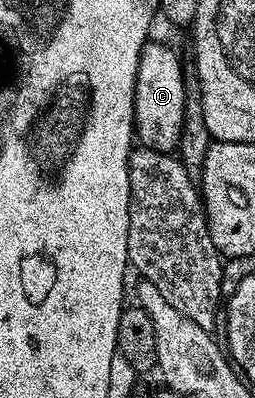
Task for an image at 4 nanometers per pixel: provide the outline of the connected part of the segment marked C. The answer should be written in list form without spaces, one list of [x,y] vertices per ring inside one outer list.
[[[155,41],[144,45],[141,61],[137,65],[135,86],[135,133],[142,146],[164,153],[174,152],[178,148],[187,100],[184,74],[185,68],[179,64],[173,48]]]

